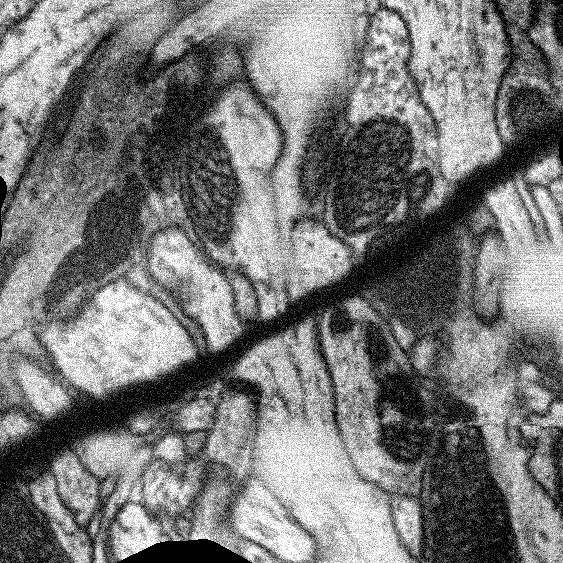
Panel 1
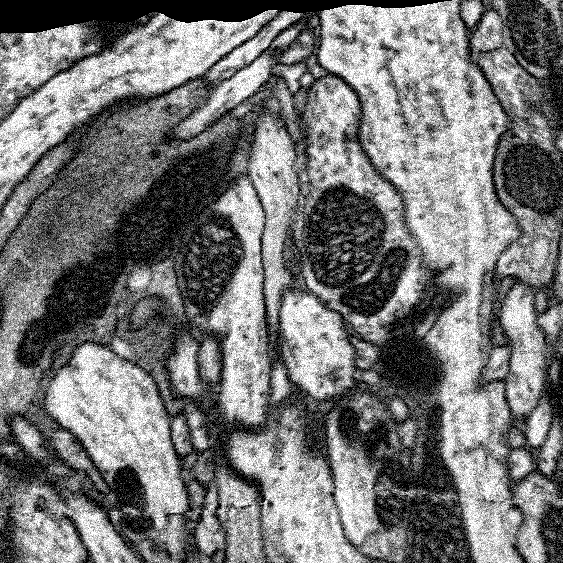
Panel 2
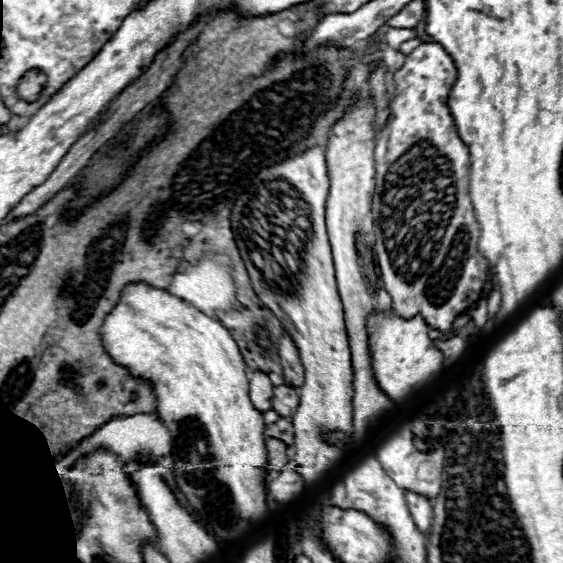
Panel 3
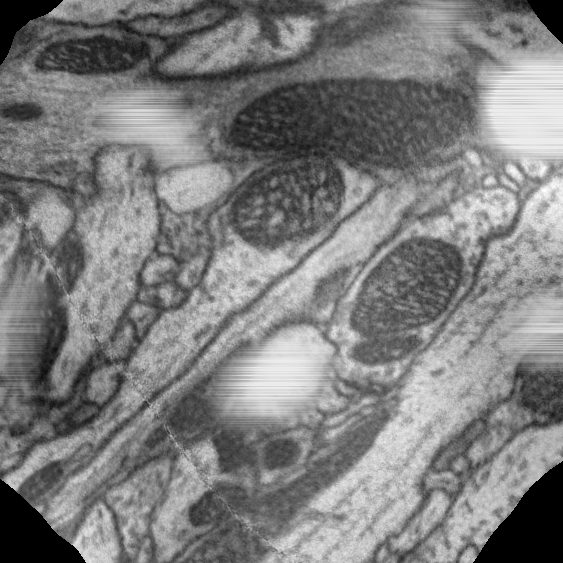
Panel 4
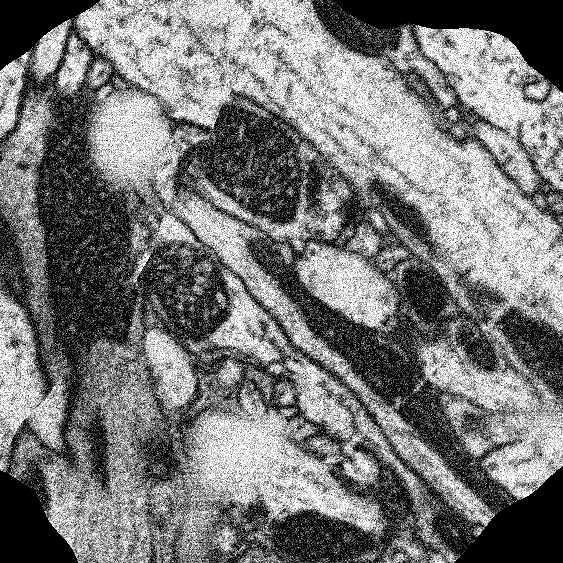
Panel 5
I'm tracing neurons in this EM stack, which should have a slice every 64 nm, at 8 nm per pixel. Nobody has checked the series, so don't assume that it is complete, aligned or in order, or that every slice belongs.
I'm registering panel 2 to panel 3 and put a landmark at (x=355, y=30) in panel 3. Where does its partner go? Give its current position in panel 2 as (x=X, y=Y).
(x=257, y=76)

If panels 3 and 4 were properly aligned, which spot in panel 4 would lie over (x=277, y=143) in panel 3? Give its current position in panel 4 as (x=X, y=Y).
(x=358, y=135)

